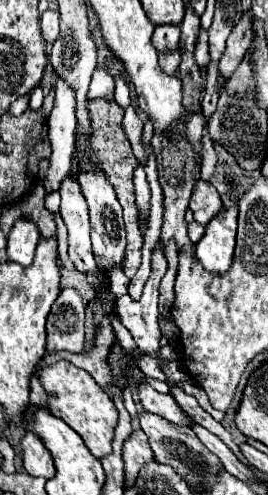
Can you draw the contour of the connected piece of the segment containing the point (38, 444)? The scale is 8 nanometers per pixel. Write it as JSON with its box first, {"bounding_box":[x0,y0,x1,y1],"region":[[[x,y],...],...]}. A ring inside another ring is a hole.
{"bounding_box":[21,431,55,479],"region":[[[31,431],[25,433],[25,437],[21,439],[21,449],[23,449],[23,467],[29,475],[45,479],[51,479],[55,475],[53,457],[35,433]]]}

